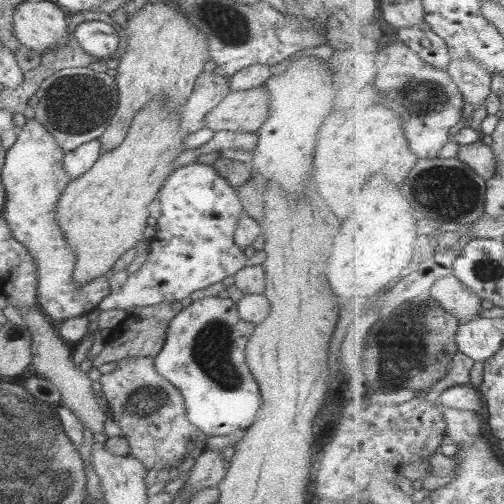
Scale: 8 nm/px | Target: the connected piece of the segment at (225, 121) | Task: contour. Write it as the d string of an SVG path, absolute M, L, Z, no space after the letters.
M261 85L248 88L247 90L229 91L223 100L219 101L204 116L205 126L212 131L228 130L229 132L255 132L267 118L268 97L261 89Z

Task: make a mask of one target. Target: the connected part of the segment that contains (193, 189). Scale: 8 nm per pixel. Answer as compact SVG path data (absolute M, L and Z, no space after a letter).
M193 162L169 173L159 189L159 206L161 216L157 218L155 225L157 234L148 240L145 262L137 272L127 276L119 292L110 292L101 300L97 306L99 310L123 310L129 306L138 308L183 300L191 292L205 289L224 278L233 277L241 268L247 266L249 261L232 238L237 222L244 214L241 202L235 189L231 188L211 165Z

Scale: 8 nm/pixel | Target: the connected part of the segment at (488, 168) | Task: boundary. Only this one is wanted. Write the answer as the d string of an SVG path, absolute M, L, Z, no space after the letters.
M481 140L471 145L460 145L457 157L486 181L497 174L500 165L492 145L483 144Z

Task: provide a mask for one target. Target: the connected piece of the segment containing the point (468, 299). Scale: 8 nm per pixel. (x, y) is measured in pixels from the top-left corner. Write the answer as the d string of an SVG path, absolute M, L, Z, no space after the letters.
M453 274L441 278L431 287L431 296L440 302L448 312L456 316L461 323L479 317L481 312L481 298L470 290L457 276Z

